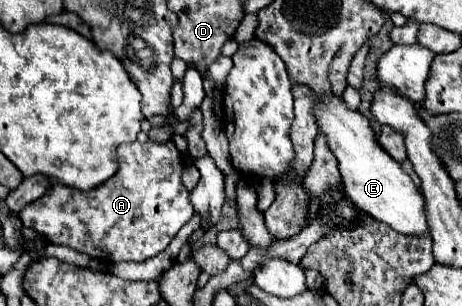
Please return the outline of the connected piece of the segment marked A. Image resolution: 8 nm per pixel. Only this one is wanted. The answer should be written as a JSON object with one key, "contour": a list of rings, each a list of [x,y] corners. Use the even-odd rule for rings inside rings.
{"contour":[[[130,142],[118,146],[118,172],[94,190],[74,190],[62,184],[52,184],[46,196],[26,206],[18,216],[26,228],[36,230],[50,244],[62,244],[92,258],[108,258],[112,262],[120,260],[148,260],[168,248],[176,232],[194,216],[190,206],[188,190],[182,186],[184,160],[174,142]]]}

